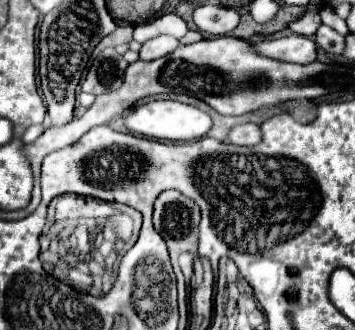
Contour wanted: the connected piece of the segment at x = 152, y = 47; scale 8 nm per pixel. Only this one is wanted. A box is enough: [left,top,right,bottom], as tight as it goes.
[140,36,178,60]

